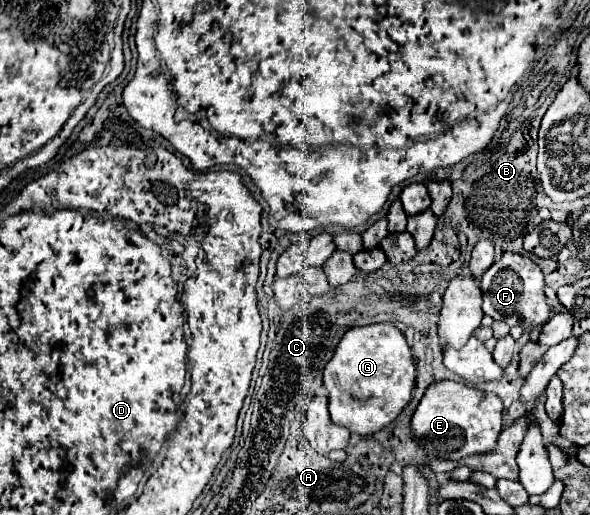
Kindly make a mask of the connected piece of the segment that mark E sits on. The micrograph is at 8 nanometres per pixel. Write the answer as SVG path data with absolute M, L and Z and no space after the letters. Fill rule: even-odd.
M434 382L424 392L414 416L412 430L430 458L460 460L474 454L492 452L502 432L502 400L494 392L482 392L462 382Z

